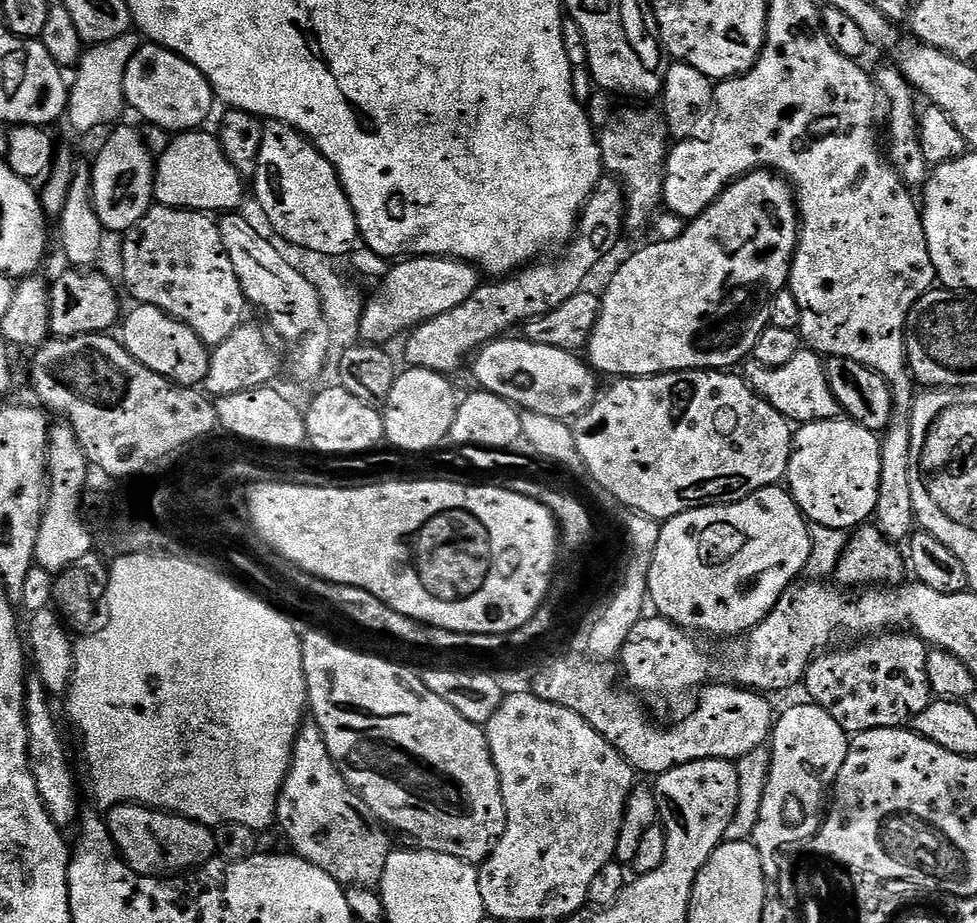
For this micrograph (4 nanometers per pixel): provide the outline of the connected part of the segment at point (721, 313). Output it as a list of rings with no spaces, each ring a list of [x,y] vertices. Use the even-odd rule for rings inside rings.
[[[757,170],[755,172],[750,172],[746,176],[741,176],[739,180],[732,181],[727,188],[724,189],[724,193],[721,194],[718,199],[711,204],[710,207],[705,210],[702,215],[697,216],[695,220],[691,221],[687,225],[688,228],[685,230],[681,236],[676,236],[673,240],[660,240],[657,244],[648,244],[645,248],[640,248],[616,273],[612,276],[612,281],[608,284],[608,289],[605,290],[604,296],[600,300],[600,317],[594,330],[592,331],[592,337],[588,340],[588,347],[586,349],[586,359],[589,364],[592,365],[593,369],[597,373],[612,376],[611,378],[639,378],[642,376],[663,376],[666,372],[695,372],[697,370],[732,370],[735,369],[741,362],[747,361],[749,357],[753,355],[756,351],[756,343],[758,338],[762,338],[764,331],[772,323],[772,299],[779,294],[779,292],[785,291],[789,287],[790,277],[792,275],[792,259],[796,256],[796,245],[800,242],[800,214],[796,206],[796,193],[791,184],[784,179],[783,176],[771,171],[771,170]]]

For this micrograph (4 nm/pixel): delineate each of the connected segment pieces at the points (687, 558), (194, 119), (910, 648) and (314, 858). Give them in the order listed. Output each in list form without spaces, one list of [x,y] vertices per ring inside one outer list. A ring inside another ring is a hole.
[[[783,487],[763,488],[737,504],[691,508],[660,525],[660,537],[649,567],[647,599],[659,615],[682,628],[697,633],[713,632],[719,638],[736,638],[761,624],[782,594],[797,583],[796,575],[807,569],[811,549],[809,521],[792,499],[792,493]]]
[[[151,42],[141,43],[126,66],[124,99],[144,122],[157,124],[169,134],[199,129],[214,105],[214,93],[206,77],[188,60]]]
[[[880,634],[857,644],[860,644],[857,648],[844,648],[841,652],[825,651],[813,660],[802,681],[802,688],[808,691],[807,699],[829,712],[834,722],[849,734],[875,728],[905,727],[934,699],[930,678],[926,674],[929,645],[915,634]]]
[[[308,722],[301,727],[296,736],[296,748],[292,751],[292,765],[288,777],[284,779],[284,791],[276,809],[276,820],[284,827],[288,840],[293,844],[295,855],[309,860],[326,870],[330,878],[345,886],[372,888],[384,879],[386,862],[390,855],[388,848],[389,829],[383,823],[368,824],[368,812],[364,809],[364,800],[356,793],[357,789],[344,777],[341,765],[330,754],[319,725]]]

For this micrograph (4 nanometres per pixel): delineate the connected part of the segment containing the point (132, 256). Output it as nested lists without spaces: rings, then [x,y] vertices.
[[[153,206],[130,231],[123,233],[122,240],[124,284],[136,304],[158,306],[158,310],[190,326],[209,346],[226,342],[245,323],[242,286],[238,286],[234,262],[230,262],[222,246],[220,225],[211,215]]]

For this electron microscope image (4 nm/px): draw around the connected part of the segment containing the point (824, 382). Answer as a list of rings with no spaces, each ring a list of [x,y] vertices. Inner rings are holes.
[[[801,350],[786,362],[786,366],[778,368],[767,368],[755,362],[745,363],[743,368],[743,375],[753,392],[770,402],[770,406],[774,406],[774,410],[781,412],[793,425],[834,420],[841,415],[842,409],[832,389],[825,361],[815,351]]]

